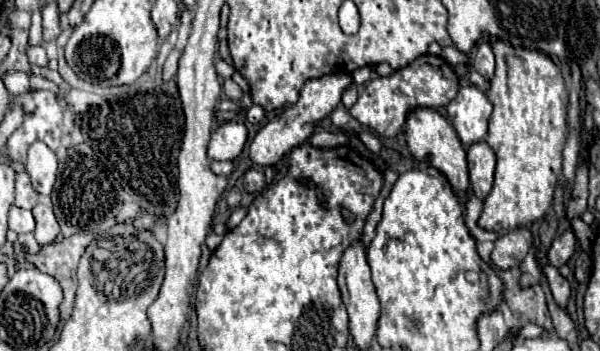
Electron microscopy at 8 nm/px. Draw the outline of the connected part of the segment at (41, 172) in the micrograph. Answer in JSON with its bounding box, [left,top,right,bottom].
[25,141,57,195]

